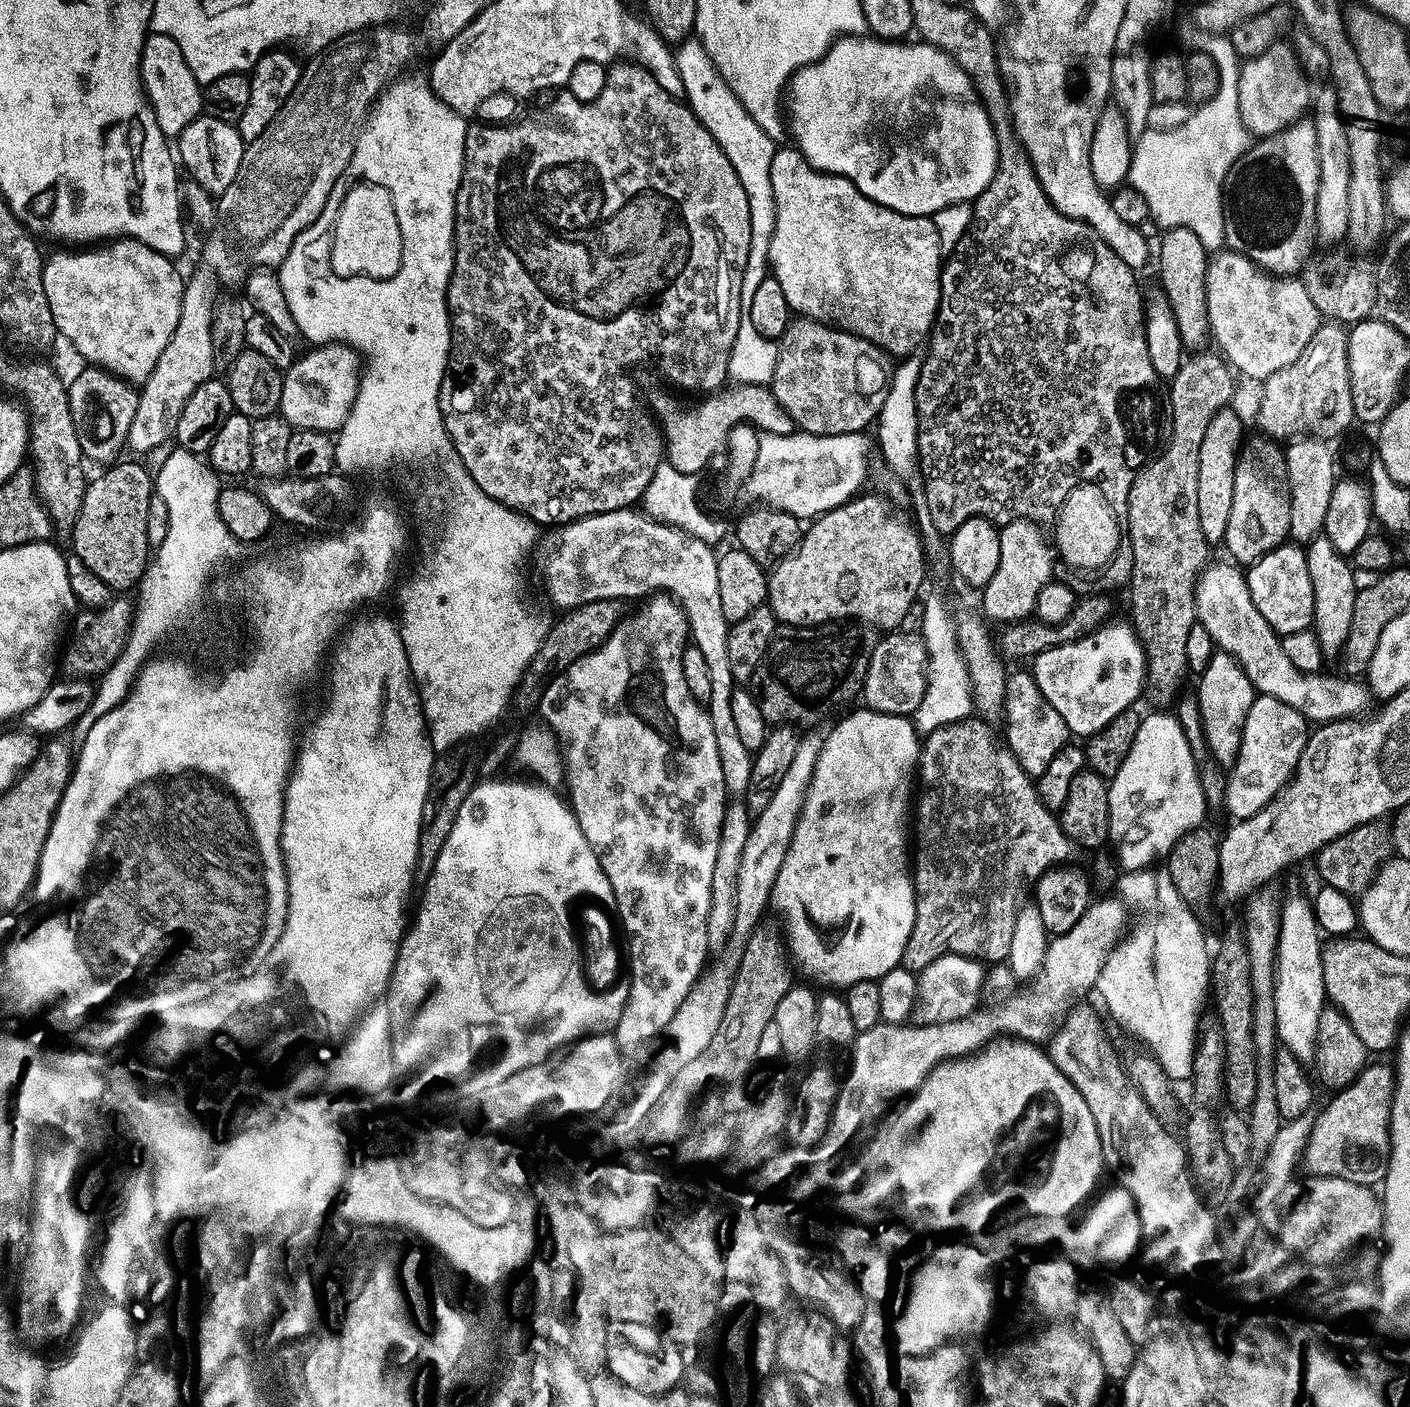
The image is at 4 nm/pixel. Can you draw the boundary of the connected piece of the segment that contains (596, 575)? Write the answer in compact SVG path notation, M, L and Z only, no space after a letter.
M635 509L614 511L606 515L591 516L589 519L572 521L565 525L544 564L544 588L548 596L560 610L581 608L590 602L603 600L643 601L653 594L667 594L675 603L684 607L686 618L692 632L693 645L702 652L707 661L709 678L712 680L712 700L708 705L711 725L718 743L719 757L722 761L723 778L729 795L747 795L750 775L753 773L753 753L743 745L734 715L732 700L736 683L730 669L729 630L723 611L722 597L719 588L719 557L713 547L704 541L694 539L676 527L658 522L645 513Z

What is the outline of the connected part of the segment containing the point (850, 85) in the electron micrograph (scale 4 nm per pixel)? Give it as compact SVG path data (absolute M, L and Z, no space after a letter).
M841 38L832 45L832 49L828 51L821 60L816 64L810 65L809 68L804 68L801 72L796 73L790 81L790 100L792 96L792 116L790 112L790 136L793 136L795 147L810 163L817 172L828 172L831 176L844 176L850 182L854 182L854 186L858 186L858 190L862 190L862 194L866 194L866 198L870 198L874 202L878 202L878 206L886 206L890 210L894 210L898 214L906 214L907 216L927 216L929 218L936 217L942 210L946 210L955 204L972 204L981 194L990 186L990 182L994 182L996 177L996 167L998 166L998 142L994 134L994 126L988 117L988 111L985 110L980 102L980 97L976 95L976 89L972 87L972 79L958 67L955 62L937 48L931 48L929 44L923 42L885 42L879 38Z

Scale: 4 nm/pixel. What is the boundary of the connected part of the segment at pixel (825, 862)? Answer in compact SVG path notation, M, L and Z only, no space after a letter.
M871 710L856 712L848 716L836 729L827 733L824 749L818 758L818 766L814 770L812 784L808 788L808 797L804 800L804 809L796 827L786 862L776 879L770 901L771 911L780 915L783 935L791 963L804 976L813 980L811 983L825 984L828 990L847 990L858 982L881 981L895 968L904 963L906 946L910 942L910 934L916 921L916 886L914 872L910 867L910 817L914 812L914 781L920 767L920 750L922 736L919 736L917 725L906 716L891 716Z

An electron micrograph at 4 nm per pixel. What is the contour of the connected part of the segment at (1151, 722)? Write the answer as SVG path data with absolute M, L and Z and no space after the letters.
M1175 715L1147 716L1140 722L1138 738L1134 742L1134 750L1130 750L1130 758L1126 758L1126 766L1118 770L1118 774L1110 782L1110 826L1112 834L1110 844L1114 849L1115 859L1119 867L1126 873L1140 872L1151 866L1155 860L1163 861L1178 846L1186 834L1197 831L1209 815L1206 798L1203 796L1198 770L1194 764L1194 744L1188 740Z

